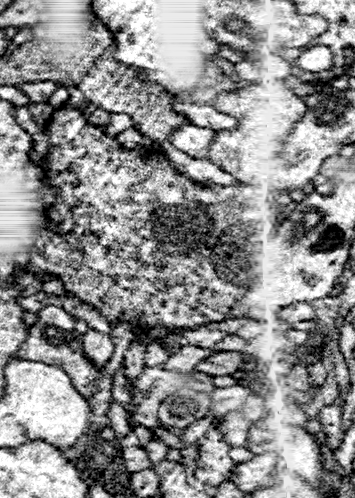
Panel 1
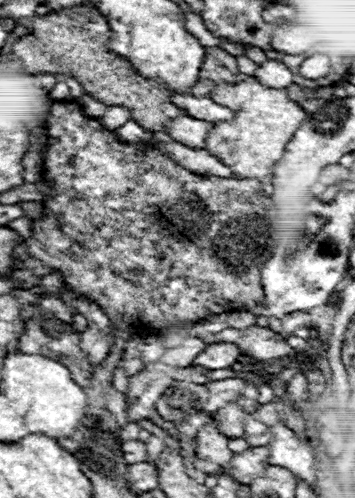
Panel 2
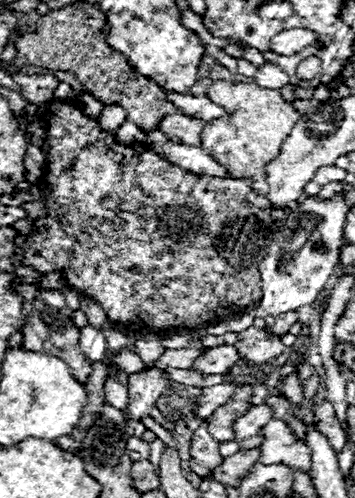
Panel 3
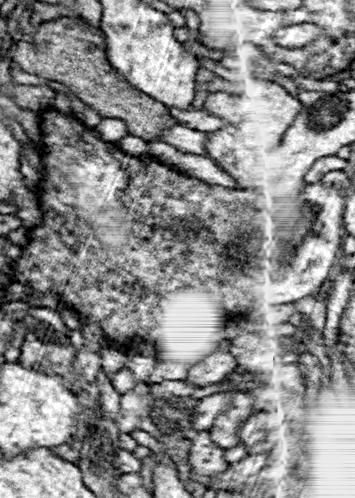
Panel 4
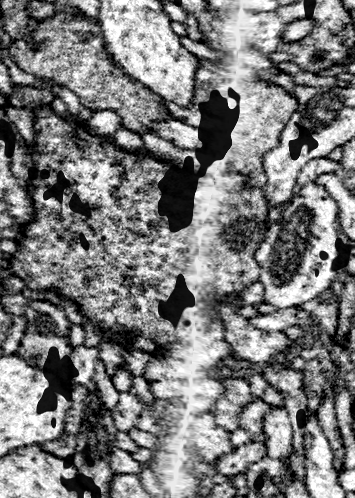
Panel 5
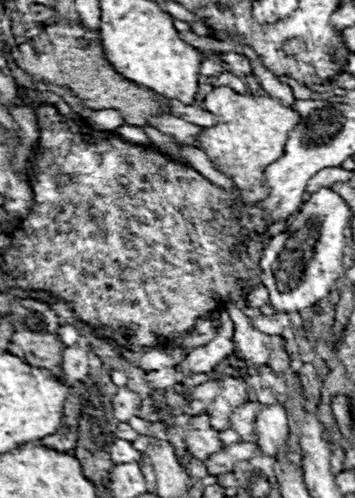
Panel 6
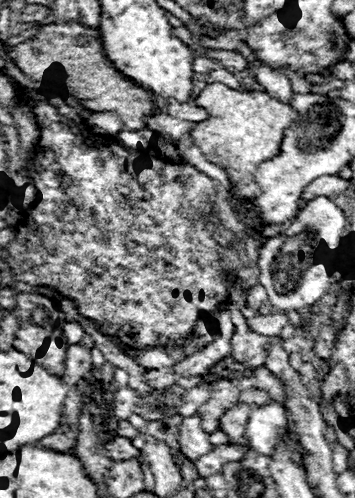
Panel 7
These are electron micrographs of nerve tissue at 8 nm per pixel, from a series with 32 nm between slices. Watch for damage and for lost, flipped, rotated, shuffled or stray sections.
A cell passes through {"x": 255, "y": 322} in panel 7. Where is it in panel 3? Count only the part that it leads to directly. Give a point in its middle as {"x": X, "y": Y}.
{"x": 281, "y": 326}

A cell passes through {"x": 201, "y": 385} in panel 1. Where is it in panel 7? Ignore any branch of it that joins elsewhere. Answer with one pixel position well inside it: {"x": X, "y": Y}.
{"x": 159, "y": 380}

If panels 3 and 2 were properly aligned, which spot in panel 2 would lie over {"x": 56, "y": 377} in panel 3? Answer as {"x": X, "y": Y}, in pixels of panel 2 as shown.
{"x": 54, "y": 380}

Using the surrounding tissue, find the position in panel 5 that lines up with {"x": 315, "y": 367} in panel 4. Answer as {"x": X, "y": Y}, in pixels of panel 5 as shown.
{"x": 320, "y": 376}

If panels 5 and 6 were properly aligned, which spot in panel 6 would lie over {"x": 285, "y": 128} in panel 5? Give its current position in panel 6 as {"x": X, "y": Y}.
{"x": 290, "y": 140}

